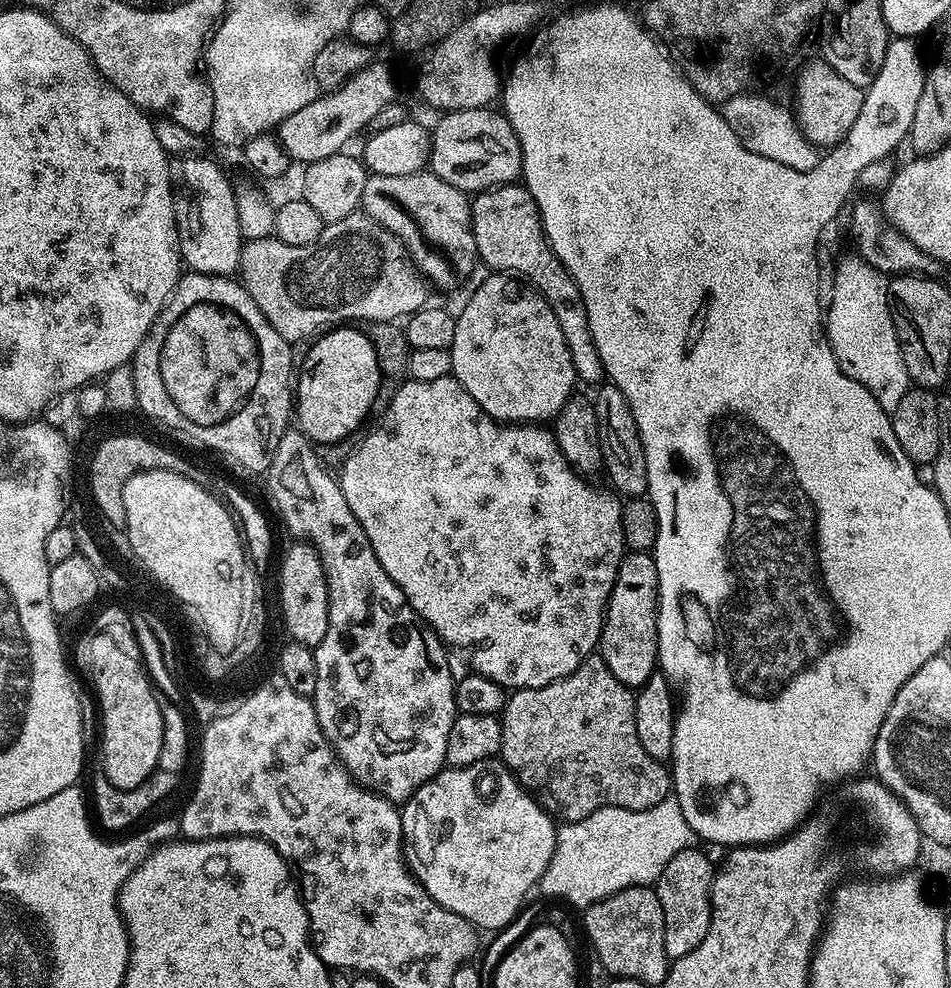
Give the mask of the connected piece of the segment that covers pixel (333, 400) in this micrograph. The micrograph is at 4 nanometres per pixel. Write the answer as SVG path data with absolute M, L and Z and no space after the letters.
M336 326L325 332L328 333L324 337L321 335L315 341L317 344L309 350L304 365L301 368L299 365L298 379L294 384L295 423L300 423L297 424L299 431L316 446L337 444L340 440L349 439L353 435L352 431L364 419L369 419L372 403L380 385L380 367L378 358L374 354L374 346L370 346L368 339L359 330L352 326Z

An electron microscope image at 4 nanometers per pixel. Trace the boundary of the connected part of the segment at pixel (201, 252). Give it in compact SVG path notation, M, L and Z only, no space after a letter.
M193 154L171 161L172 197L180 255L191 271L231 277L240 267L239 203L228 176L212 160Z

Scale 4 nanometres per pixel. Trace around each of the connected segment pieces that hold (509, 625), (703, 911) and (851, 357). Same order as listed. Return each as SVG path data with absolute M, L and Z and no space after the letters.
M450 375L446 378L434 378L434 382L418 382L414 379L405 380L403 386L394 394L394 402L390 402L390 406L386 410L386 414L379 417L376 429L369 434L363 441L359 441L358 446L346 458L344 464L339 465L338 479L340 481L340 489L342 494L346 494L346 503L350 505L350 510L354 510L354 518L358 518L358 522L362 526L362 530L366 530L366 538L370 538L370 546L374 546L374 554L378 554L378 562L382 562L382 570L386 570L386 574L390 574L390 578L398 586L398 590L402 590L402 594L410 602L410 606L415 610L422 619L434 629L437 636L444 641L445 645L455 646L460 650L468 650L472 644L473 651L470 652L470 664L480 675L490 678L494 682L498 682L505 690L515 690L518 688L541 688L555 680L561 680L562 677L570 675L574 670L578 670L580 663L590 655L597 651L600 642L600 632L604 628L604 611L608 608L608 599L612 593L612 587L616 581L618 574L618 566L626 555L626 547L623 538L621 501L617 499L611 491L598 492L591 488L585 479L582 479L567 462L564 460L562 450L558 446L555 435L551 431L548 432L544 426L501 426L497 421L493 420L478 406L478 402L474 402L474 398L470 398L470 394L465 388L458 383L455 376Z
M696 846L683 848L662 870L656 879L655 889L658 902L662 902L662 918L664 919L664 945L669 961L690 954L706 938L706 930L710 930L712 917L712 877L714 864L711 864Z
M858 254L841 255L834 274L834 302L826 309L826 335L828 345L834 350L838 366L854 382L866 386L870 394L891 414L898 410L898 402L908 392L910 381L906 362L902 362L902 350L892 317L888 298L889 277L870 266Z

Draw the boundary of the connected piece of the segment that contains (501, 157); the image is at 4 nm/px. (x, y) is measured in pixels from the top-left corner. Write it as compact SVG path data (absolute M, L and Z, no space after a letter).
M491 107L445 112L436 129L431 129L432 155L430 170L442 182L450 182L460 192L475 194L497 184L511 184L521 179L522 150L508 117Z

